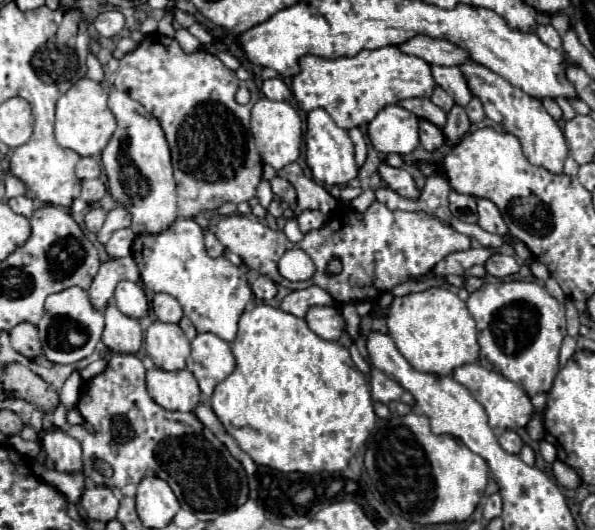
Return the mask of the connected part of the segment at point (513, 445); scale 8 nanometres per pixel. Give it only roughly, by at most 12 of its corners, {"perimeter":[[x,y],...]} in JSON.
{"perimeter":[[513,430],[499,434],[499,444],[509,454],[519,454],[523,440]]}

